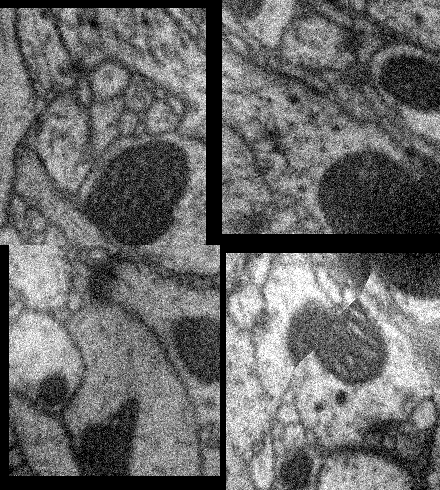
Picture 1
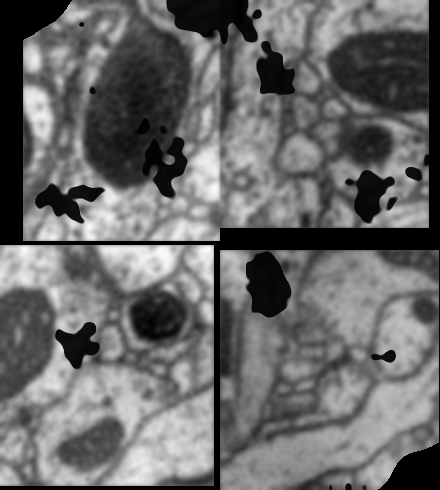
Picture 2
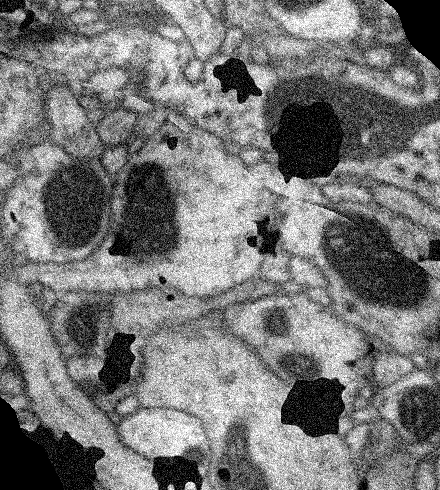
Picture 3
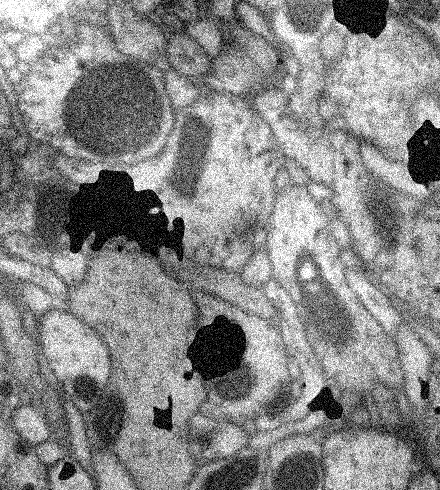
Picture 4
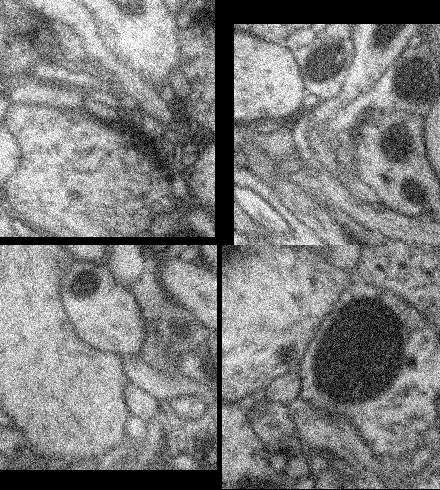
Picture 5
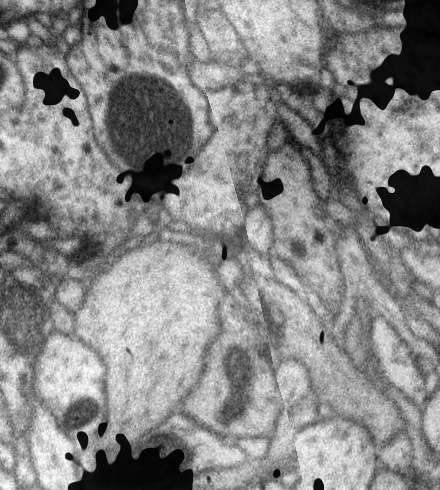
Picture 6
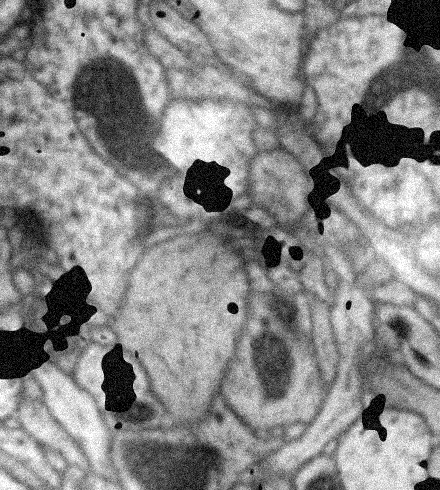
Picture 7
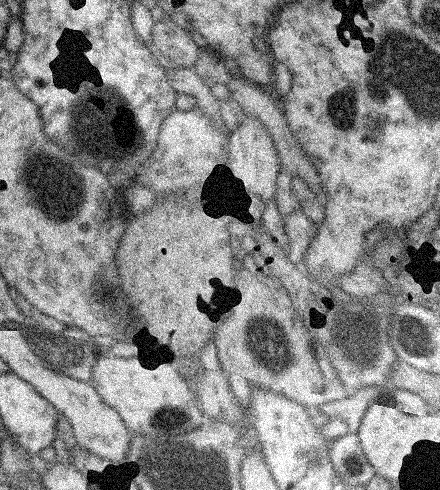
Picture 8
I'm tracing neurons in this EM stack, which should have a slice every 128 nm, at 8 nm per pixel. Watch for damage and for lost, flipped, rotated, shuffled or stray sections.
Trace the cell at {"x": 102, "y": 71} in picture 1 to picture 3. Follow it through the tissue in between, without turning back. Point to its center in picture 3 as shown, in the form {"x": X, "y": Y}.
{"x": 68, "y": 120}

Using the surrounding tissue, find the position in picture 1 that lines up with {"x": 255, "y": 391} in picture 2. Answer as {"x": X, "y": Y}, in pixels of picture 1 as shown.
{"x": 58, "y": 219}

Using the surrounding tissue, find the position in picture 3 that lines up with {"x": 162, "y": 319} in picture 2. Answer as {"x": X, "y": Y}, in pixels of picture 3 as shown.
{"x": 415, "y": 414}

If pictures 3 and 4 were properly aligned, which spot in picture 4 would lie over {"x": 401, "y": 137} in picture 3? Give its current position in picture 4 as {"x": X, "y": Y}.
{"x": 425, "y": 270}

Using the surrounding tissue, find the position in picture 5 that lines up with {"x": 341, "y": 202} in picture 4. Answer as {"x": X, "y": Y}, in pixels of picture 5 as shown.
{"x": 99, "y": 68}

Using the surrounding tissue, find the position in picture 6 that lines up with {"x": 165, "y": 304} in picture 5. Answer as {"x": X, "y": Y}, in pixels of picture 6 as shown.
{"x": 1, "y": 358}

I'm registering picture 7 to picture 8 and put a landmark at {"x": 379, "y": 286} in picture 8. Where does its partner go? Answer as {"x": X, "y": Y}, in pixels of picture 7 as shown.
{"x": 384, "y": 289}

